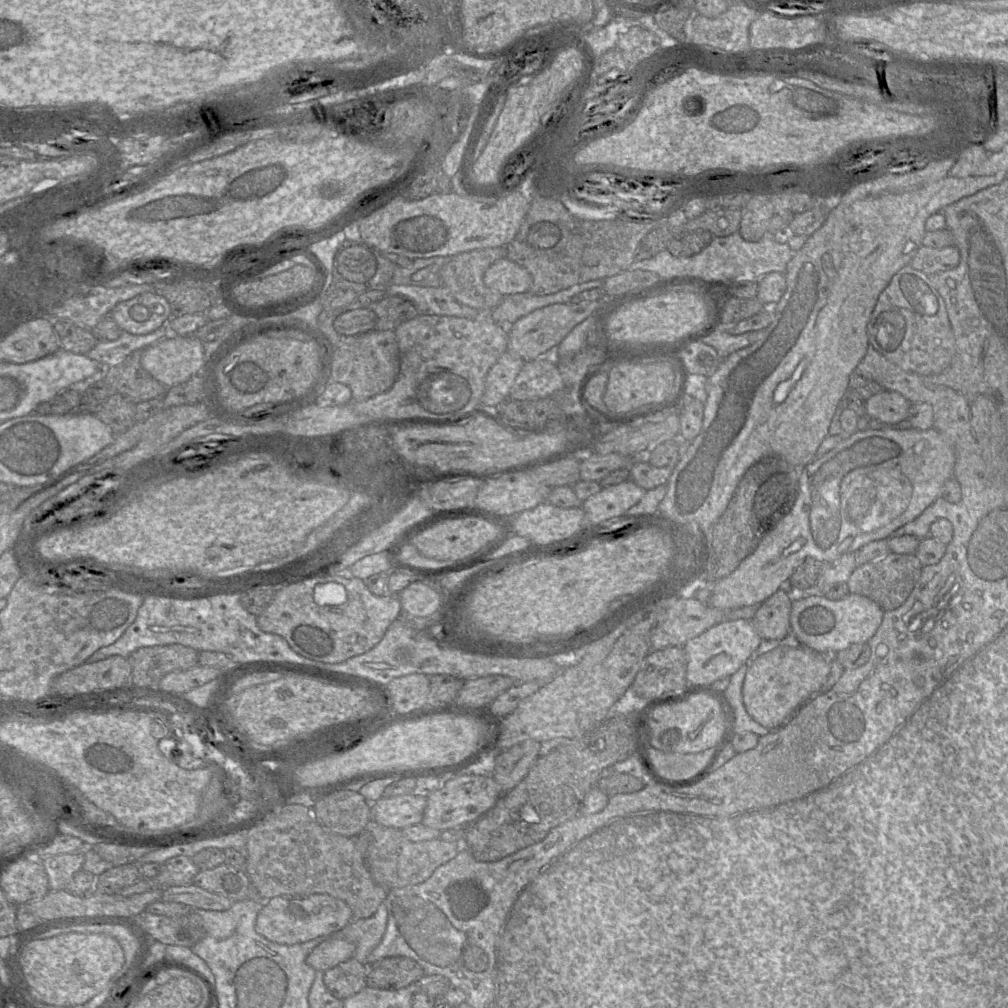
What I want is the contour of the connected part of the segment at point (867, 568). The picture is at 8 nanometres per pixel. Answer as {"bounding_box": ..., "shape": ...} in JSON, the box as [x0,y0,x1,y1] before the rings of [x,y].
{"bounding_box":[847,554,922,611],"shape":[[[914,554],[887,555],[858,566],[847,581],[850,594],[866,596],[877,603],[884,611],[890,611],[901,606],[910,595],[917,583],[922,565]]]}

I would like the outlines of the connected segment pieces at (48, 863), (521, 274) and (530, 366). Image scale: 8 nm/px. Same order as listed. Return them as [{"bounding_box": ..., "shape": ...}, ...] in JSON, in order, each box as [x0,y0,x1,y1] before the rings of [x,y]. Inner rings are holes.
[{"bounding_box":[38,852,85,891],"shape":[[[84,852],[59,854],[38,859],[48,876],[51,891],[66,890],[67,884],[75,873],[82,870],[85,861]]]},{"bounding_box":[483,257,532,296],"shape":[[[504,257],[486,269],[483,282],[492,291],[505,296],[529,291],[532,277],[526,268]]]},{"bounding_box":[509,349,563,400],"shape":[[[557,349],[545,357],[524,363],[510,389],[509,398],[531,400],[549,397],[563,387],[563,379],[556,362]]]}]

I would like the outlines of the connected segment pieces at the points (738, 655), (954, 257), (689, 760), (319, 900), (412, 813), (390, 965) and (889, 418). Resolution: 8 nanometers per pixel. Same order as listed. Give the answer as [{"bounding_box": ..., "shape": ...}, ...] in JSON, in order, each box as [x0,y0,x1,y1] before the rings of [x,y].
[{"bounding_box":[683,620,765,685],"shape":[[[753,620],[722,621],[702,634],[688,640],[683,649],[687,656],[687,685],[712,685],[716,680],[731,677],[765,648],[765,642],[754,627]]]},{"bounding_box":[909,246,960,274],"shape":[[[921,246],[909,265],[925,274],[954,269],[960,261],[960,252],[956,246],[941,249]]]},{"bounding_box":[647,745,715,781],"shape":[[[651,745],[647,755],[656,772],[663,778],[674,781],[688,780],[694,777],[710,760],[715,748],[692,754],[664,753]]]},{"bounding_box":[255,894,353,945],"shape":[[[328,894],[283,895],[264,902],[256,918],[255,930],[269,941],[294,945],[331,936],[344,929],[353,919],[353,912],[347,903]]]},{"bounding_box":[370,794,427,829],"shape":[[[405,794],[381,797],[370,804],[371,820],[389,828],[403,829],[421,823],[427,797]]]},{"bounding_box":[367,957,423,990],"shape":[[[388,957],[368,966],[367,986],[386,990],[413,988],[423,975],[423,969],[411,958]]]},{"bounding_box":[865,389,910,425],"shape":[[[883,389],[866,400],[865,409],[870,418],[893,425],[907,419],[910,405],[898,392]]]}]

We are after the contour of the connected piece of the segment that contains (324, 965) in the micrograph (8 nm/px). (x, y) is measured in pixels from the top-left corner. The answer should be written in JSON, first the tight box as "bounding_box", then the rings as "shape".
{"bounding_box":[306,937,355,972],"shape":[[[329,937],[312,950],[306,958],[306,963],[316,971],[325,972],[351,959],[355,949],[353,942]]]}

